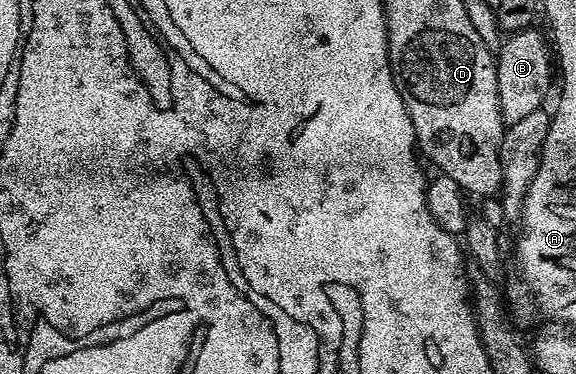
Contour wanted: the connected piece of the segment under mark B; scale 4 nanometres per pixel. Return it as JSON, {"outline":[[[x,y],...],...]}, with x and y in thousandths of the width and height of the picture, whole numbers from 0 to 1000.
{"outline":[[[924,70],[910,72],[906,83],[889,86],[875,107],[870,136],[859,147],[866,281],[870,313],[878,332],[903,324],[906,313],[915,313],[915,302],[941,294],[944,275],[939,273],[953,243],[953,209],[958,201],[962,209],[964,201],[962,182],[957,176],[955,123],[950,118],[948,96],[944,91],[939,96],[932,80],[931,70]]]}

